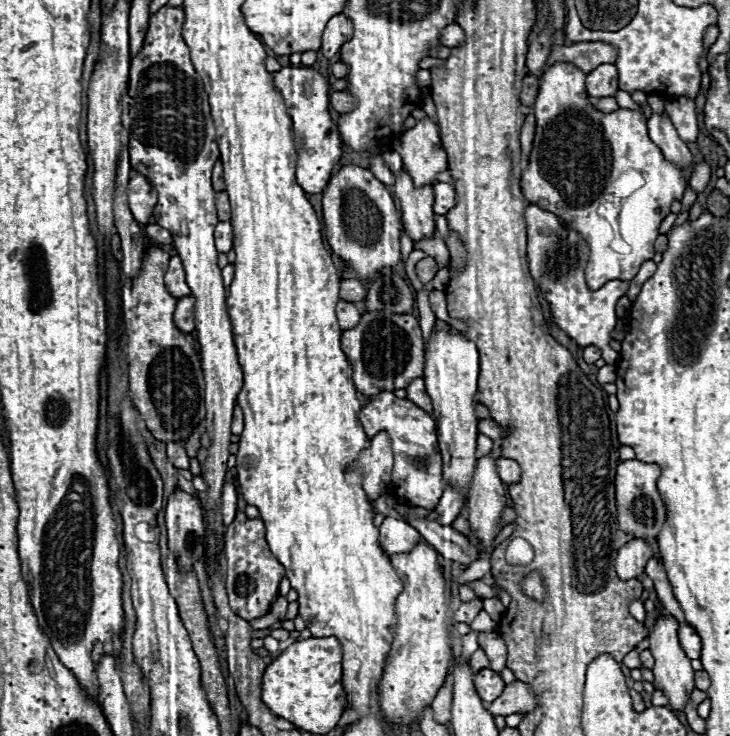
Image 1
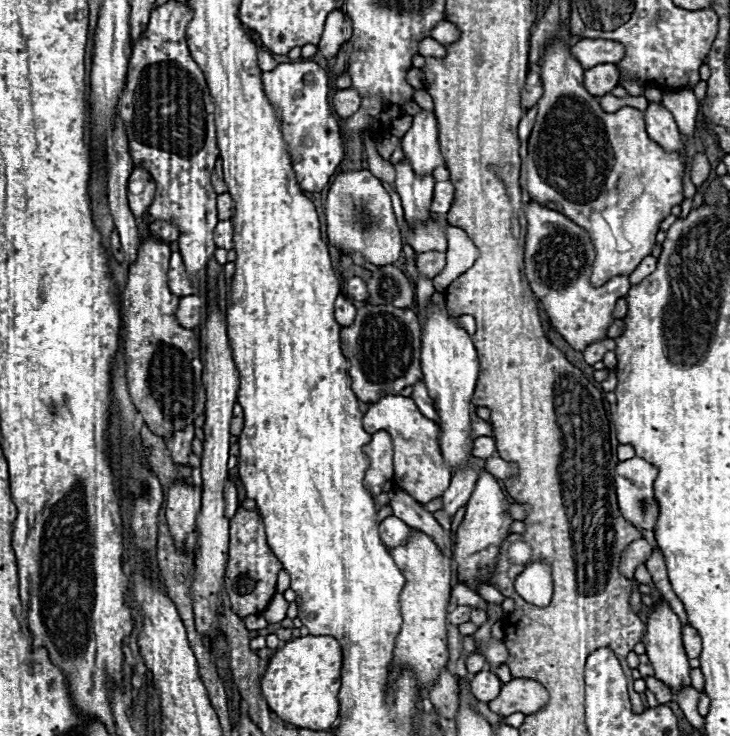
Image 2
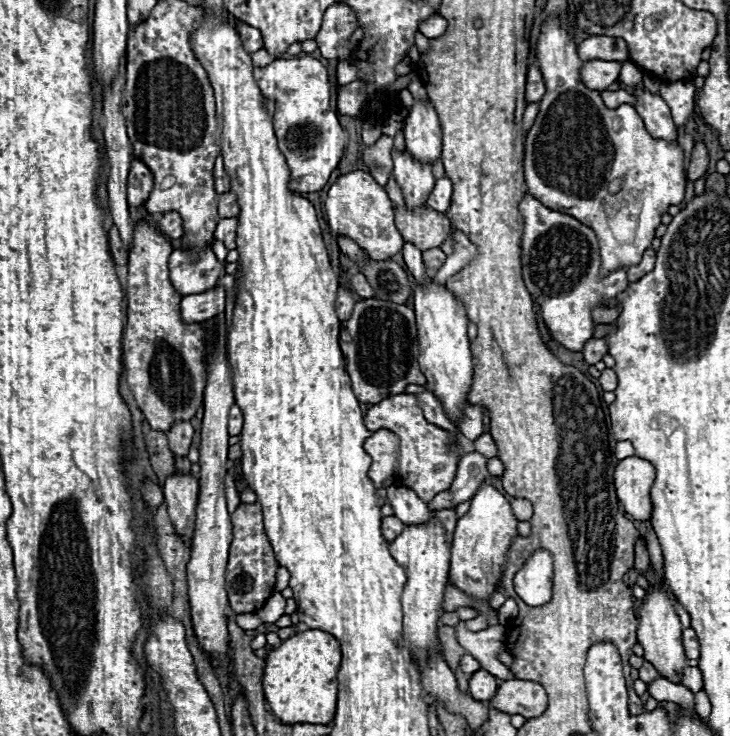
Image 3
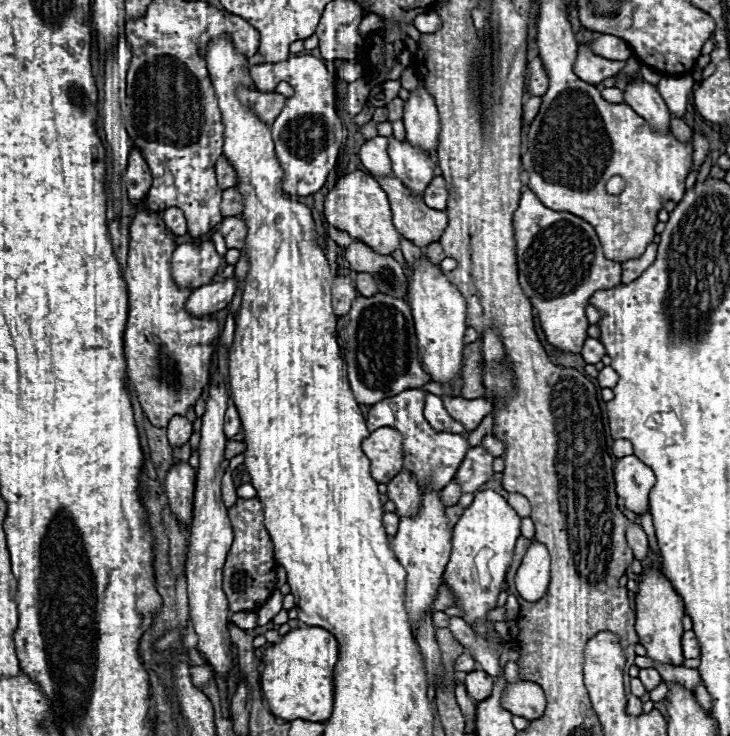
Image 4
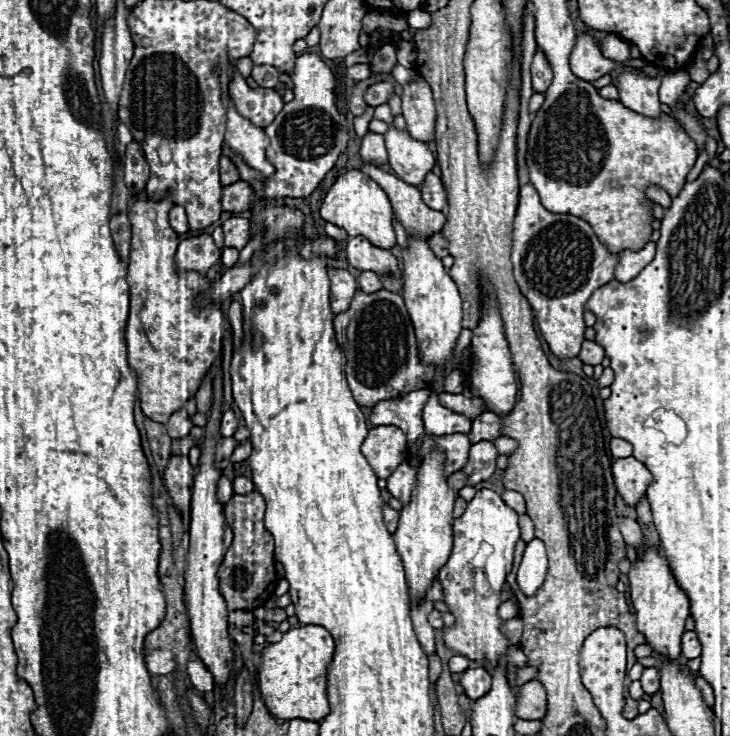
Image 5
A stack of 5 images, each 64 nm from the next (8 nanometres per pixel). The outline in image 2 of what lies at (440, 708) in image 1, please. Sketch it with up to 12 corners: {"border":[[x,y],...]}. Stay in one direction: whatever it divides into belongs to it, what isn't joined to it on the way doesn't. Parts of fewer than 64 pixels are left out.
{"border":[[448,670],[430,690],[440,718],[458,710],[458,680]]}

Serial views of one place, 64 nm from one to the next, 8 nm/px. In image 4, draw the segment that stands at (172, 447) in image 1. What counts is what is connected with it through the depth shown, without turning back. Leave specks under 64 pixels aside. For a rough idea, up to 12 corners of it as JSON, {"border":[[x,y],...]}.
{"border":[[174,416],[168,424],[172,446],[184,446],[192,436],[192,422]]}

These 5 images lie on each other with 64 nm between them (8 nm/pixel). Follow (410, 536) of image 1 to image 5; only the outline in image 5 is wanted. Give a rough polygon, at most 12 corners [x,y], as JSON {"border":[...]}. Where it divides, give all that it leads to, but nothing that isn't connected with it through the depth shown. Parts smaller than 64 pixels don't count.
{"border":[[386,504],[384,522],[390,534],[396,532],[398,514]]}

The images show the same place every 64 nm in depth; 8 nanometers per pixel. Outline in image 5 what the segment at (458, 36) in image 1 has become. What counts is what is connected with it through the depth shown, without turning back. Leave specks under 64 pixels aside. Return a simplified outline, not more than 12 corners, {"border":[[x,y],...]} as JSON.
{"border":[[422,10],[406,16],[416,30],[432,26],[432,16]]}

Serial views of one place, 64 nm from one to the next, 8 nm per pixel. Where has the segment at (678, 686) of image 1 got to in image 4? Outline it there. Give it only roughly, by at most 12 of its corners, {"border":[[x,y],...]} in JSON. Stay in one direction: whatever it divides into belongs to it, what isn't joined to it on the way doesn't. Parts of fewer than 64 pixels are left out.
{"border":[[660,568],[636,594],[646,656],[682,666],[684,602]]}

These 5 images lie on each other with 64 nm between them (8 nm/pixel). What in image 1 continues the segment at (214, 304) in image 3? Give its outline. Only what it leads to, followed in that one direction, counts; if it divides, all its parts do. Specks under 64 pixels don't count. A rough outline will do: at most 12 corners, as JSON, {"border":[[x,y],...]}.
{"border":[[192,296],[178,300],[174,324],[184,334],[194,330]]}

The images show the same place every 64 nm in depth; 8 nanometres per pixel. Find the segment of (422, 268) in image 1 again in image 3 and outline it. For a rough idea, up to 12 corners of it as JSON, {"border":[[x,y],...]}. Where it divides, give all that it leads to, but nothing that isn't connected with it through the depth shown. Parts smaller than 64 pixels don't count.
{"border":[[440,248],[422,252],[424,268],[434,274],[446,260]]}

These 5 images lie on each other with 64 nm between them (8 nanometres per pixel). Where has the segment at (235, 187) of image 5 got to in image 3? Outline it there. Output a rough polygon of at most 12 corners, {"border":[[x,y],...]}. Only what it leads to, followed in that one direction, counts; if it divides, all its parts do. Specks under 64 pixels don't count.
{"border":[[224,192],[218,202],[220,218],[240,214],[238,200],[232,192]]}

